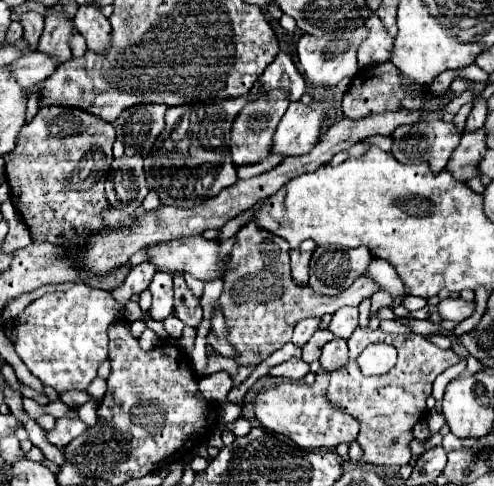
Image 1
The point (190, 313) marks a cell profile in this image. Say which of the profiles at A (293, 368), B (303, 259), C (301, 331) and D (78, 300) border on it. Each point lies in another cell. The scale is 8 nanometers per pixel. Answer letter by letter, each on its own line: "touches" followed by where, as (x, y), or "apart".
A: apart
B: apart
C: apart
D: apart

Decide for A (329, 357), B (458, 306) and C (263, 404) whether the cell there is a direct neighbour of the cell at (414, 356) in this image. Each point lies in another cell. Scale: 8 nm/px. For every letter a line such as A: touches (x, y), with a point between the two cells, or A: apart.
A: touches (347, 361)
B: apart
C: touches (341, 408)

